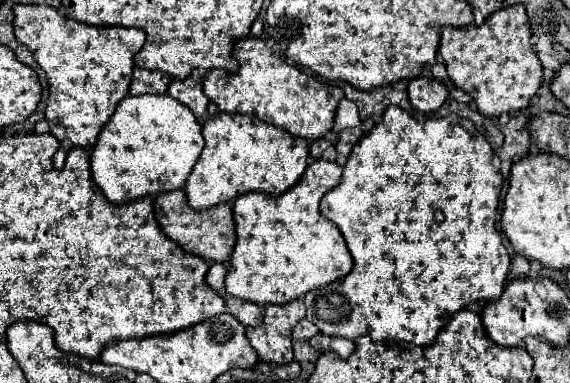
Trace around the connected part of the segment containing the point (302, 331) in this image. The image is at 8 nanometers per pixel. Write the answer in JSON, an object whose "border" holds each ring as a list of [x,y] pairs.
{"border":[[[302,319],[296,327],[294,327],[294,339],[312,339],[314,335],[318,333],[318,329],[308,321],[308,319]]]}

